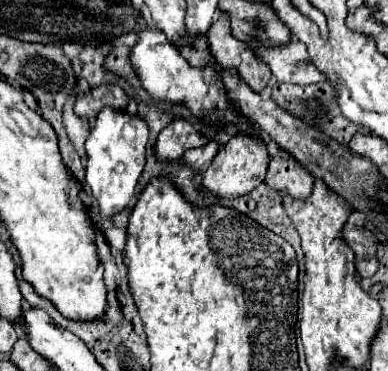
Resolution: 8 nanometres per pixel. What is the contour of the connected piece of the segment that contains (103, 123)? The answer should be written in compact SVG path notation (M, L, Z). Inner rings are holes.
M104 107L98 113L94 129L90 131L90 137L86 141L86 153L88 153L86 183L92 189L94 199L98 201L100 217L112 219L114 215L120 215L132 201L140 173L146 163L144 153L146 141L148 141L148 127L142 119L130 117L128 113L122 111L114 111L110 107ZM114 167L126 167L126 169L122 173L116 173Z

